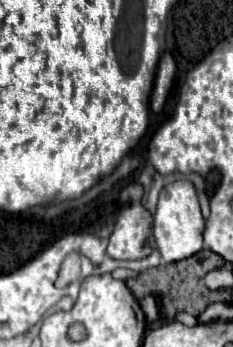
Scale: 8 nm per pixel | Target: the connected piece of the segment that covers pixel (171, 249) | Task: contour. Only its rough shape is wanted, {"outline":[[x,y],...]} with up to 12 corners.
{"outline":[[187,179],[159,193],[157,249],[167,263],[203,249],[203,215]]}

